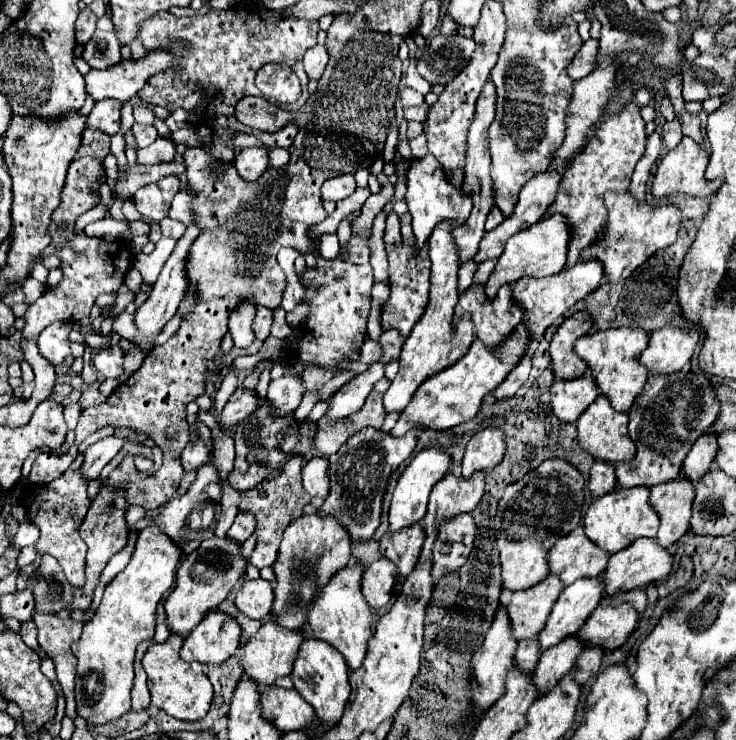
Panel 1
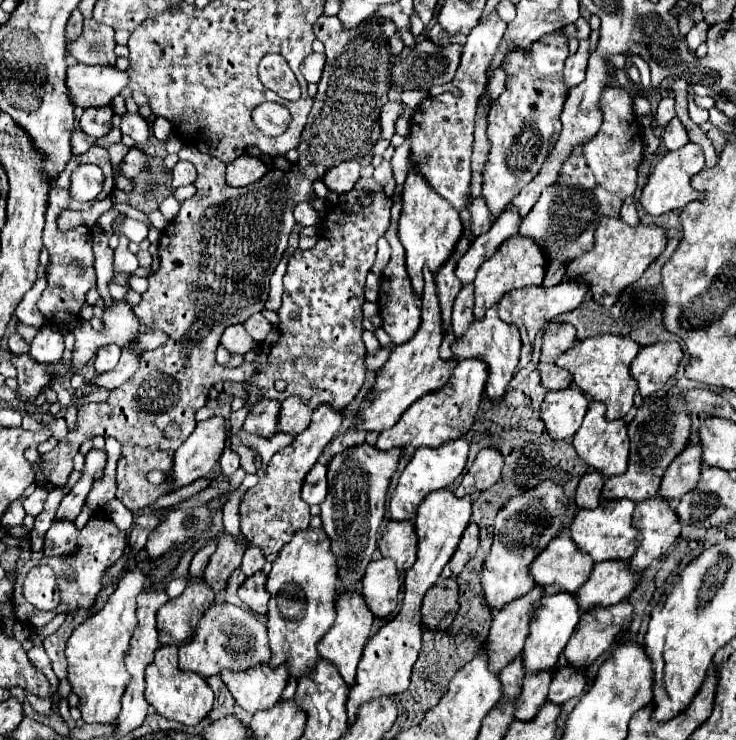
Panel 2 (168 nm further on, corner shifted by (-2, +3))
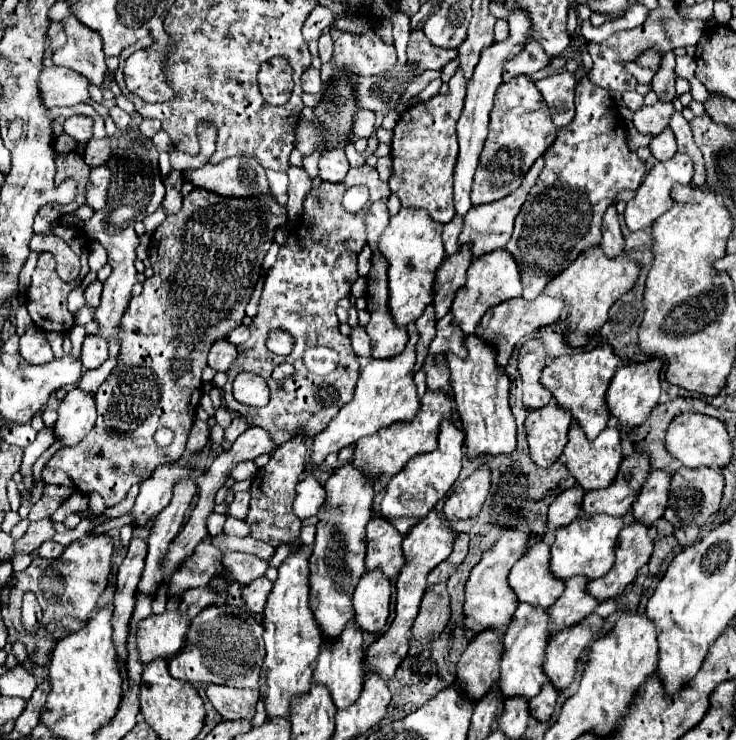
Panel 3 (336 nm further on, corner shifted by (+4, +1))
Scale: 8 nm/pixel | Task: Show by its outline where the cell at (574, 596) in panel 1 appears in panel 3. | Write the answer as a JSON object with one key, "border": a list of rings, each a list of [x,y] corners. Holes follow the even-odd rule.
{"border":[[[522,602],[516,612],[512,622],[508,624],[506,638],[504,638],[504,654],[502,654],[502,674],[498,680],[498,686],[502,686],[502,694],[508,696],[526,696],[534,698],[540,688],[548,682],[548,676],[544,674],[544,660],[546,660],[546,648],[550,642],[550,614],[546,608],[532,606]]]}

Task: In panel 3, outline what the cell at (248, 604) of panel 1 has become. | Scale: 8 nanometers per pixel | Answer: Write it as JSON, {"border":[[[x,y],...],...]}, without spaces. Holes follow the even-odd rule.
{"border":[[[258,578],[258,580],[250,582],[248,586],[244,586],[242,588],[242,600],[246,604],[246,610],[254,612],[254,614],[262,614],[270,588],[272,588],[272,582],[266,578]]]}

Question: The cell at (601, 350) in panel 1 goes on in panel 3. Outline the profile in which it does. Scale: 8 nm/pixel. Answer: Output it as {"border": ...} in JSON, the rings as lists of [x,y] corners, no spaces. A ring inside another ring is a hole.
{"border":[[[600,342],[592,350],[580,350],[576,354],[552,358],[542,370],[540,380],[544,382],[544,386],[552,390],[552,396],[558,400],[560,406],[572,412],[572,418],[584,428],[588,438],[596,438],[610,420],[606,390],[610,386],[612,376],[616,374],[618,364],[620,364],[620,356],[612,350],[612,346],[606,342]]]}

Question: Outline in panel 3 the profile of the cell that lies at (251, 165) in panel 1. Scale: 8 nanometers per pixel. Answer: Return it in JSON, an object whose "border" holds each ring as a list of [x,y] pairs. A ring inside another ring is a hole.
{"border":[[[234,156],[218,164],[206,164],[200,170],[186,170],[184,180],[192,182],[196,188],[204,188],[228,198],[244,198],[264,194],[268,190],[264,168],[254,158],[246,156]]]}

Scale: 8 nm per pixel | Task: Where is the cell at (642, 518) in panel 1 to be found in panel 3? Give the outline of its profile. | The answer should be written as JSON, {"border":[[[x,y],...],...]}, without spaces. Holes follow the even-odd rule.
{"border":[[[594,514],[584,518],[580,516],[572,524],[556,528],[556,540],[552,544],[552,558],[550,558],[552,572],[562,580],[568,580],[576,574],[584,574],[590,580],[604,576],[614,564],[616,538],[622,526],[624,526],[622,518],[614,518],[608,514]]]}

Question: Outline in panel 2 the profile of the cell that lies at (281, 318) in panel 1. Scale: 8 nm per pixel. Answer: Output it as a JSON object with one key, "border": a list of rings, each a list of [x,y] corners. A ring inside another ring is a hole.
{"border":[[[282,257],[278,262],[272,278],[270,278],[270,292],[268,292],[268,300],[266,300],[266,308],[268,310],[278,310],[280,302],[282,302],[282,276],[287,270],[287,259]]]}

